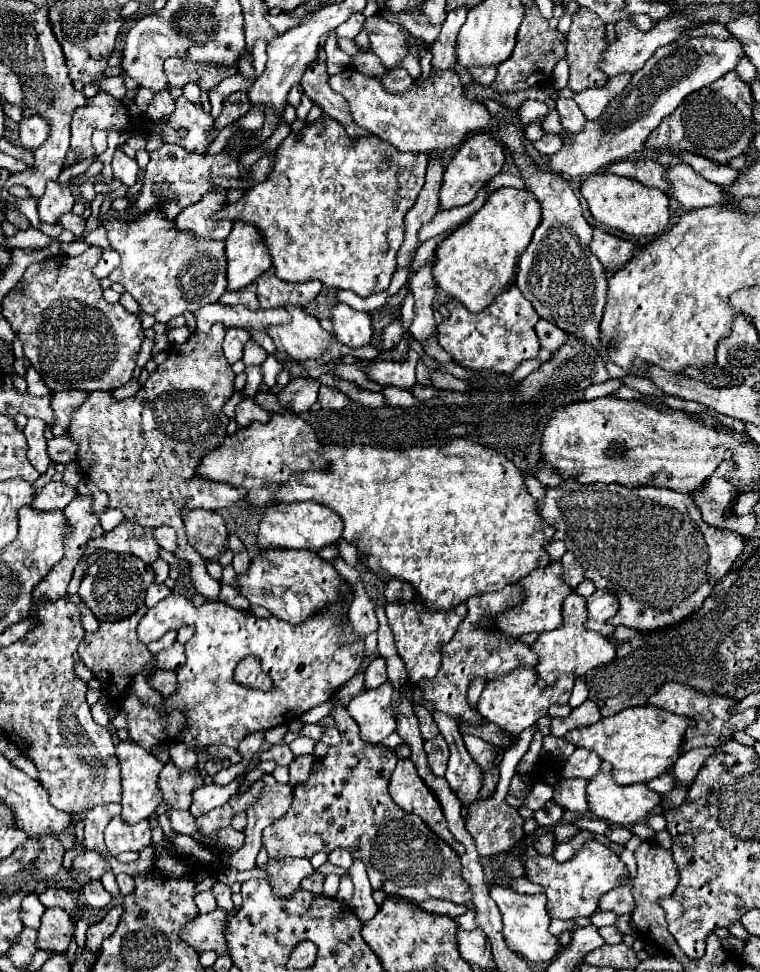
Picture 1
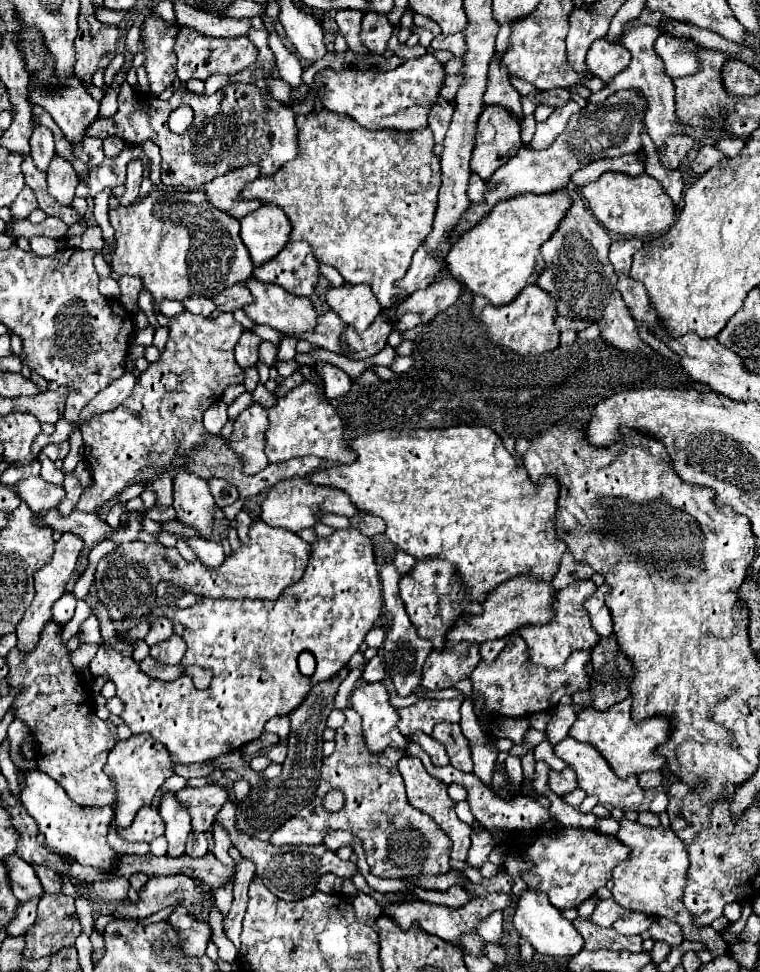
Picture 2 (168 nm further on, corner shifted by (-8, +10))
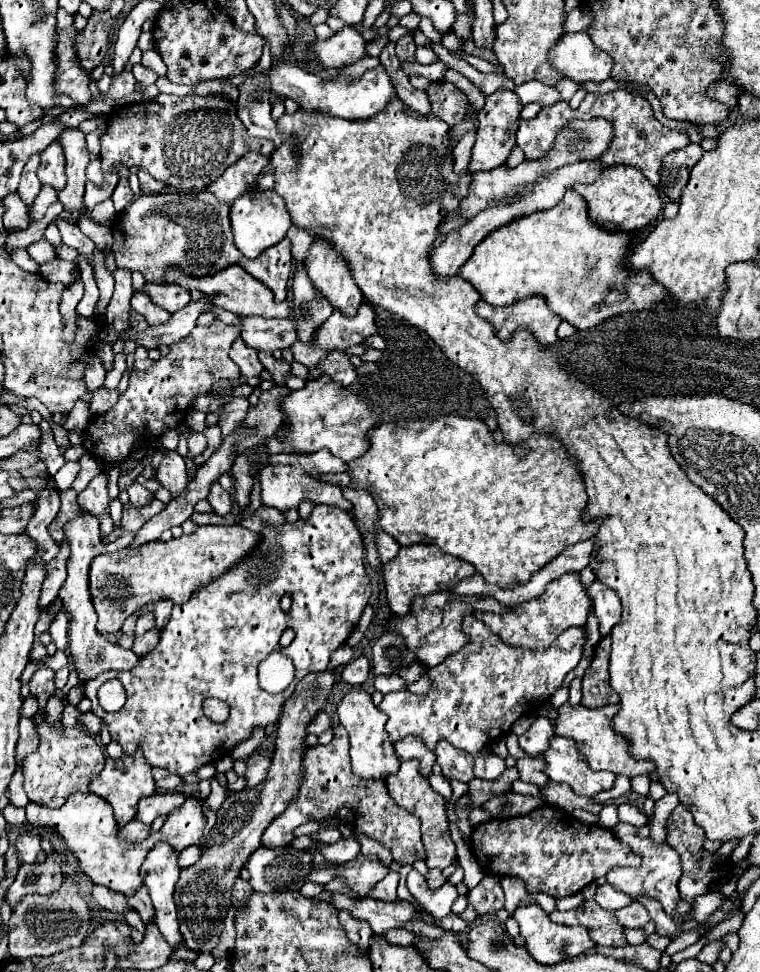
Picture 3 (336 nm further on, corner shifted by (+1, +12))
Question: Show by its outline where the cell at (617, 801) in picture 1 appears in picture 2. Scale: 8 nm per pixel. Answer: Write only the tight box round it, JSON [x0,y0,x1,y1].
[555,738,645,808]

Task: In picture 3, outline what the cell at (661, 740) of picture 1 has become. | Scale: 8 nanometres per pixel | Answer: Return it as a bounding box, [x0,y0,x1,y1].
[556,702,654,778]

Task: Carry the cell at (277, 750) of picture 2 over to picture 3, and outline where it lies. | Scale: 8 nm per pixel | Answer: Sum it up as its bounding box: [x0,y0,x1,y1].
[246,752,272,788]

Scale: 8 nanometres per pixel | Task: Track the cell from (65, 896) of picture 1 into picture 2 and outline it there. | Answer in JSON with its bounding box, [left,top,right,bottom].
[33,864,61,894]

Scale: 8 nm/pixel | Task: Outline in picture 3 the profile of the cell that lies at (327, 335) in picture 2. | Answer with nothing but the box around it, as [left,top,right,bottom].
[242,318,296,350]

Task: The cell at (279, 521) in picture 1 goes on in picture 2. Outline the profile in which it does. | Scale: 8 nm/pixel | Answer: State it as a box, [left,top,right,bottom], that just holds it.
[261,476,359,532]

